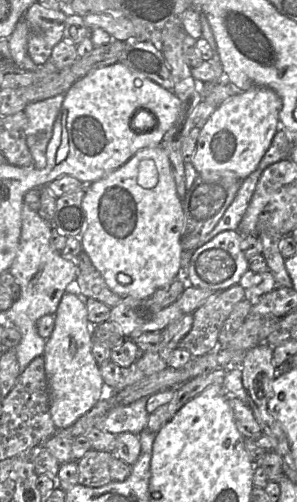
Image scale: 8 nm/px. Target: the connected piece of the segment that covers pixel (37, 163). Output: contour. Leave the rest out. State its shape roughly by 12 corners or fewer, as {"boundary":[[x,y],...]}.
{"boundary":[[63,100],[29,103],[26,143],[33,166],[47,165],[46,149]]}

